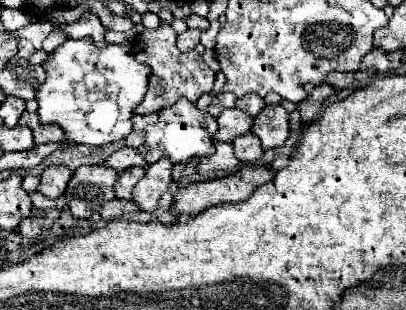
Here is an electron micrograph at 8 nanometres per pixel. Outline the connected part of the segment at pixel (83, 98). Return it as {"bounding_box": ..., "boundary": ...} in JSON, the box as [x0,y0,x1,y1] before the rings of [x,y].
{"bounding_box":[35,38,151,146],"boundary":[[[67,38],[55,52],[47,56],[43,62],[45,68],[45,82],[35,88],[35,100],[39,104],[37,114],[41,124],[57,124],[69,142],[75,144],[89,144],[89,146],[101,146],[109,142],[123,140],[131,132],[131,116],[135,106],[143,100],[147,92],[147,78],[151,74],[151,68],[147,64],[141,64],[135,60],[135,54],[129,46],[123,44],[107,44],[99,48],[91,38],[73,40]]]}

